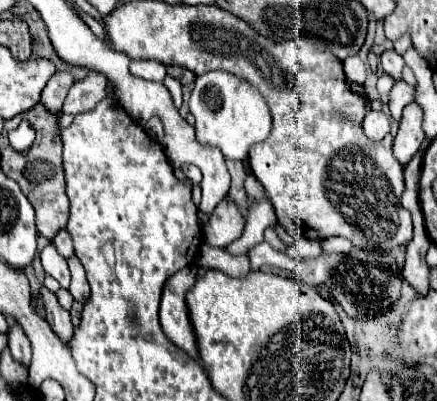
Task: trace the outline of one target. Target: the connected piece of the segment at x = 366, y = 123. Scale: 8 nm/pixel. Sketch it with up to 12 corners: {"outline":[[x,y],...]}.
{"outline":[[369,110],[363,130],[371,140],[383,140],[391,122],[381,110]]}

